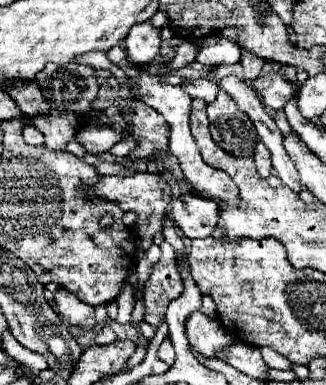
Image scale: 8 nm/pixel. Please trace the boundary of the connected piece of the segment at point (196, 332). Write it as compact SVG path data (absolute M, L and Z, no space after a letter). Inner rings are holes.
M195 310L195 314L187 318L185 334L189 344L209 358L215 358L219 350L227 348L233 342L233 336L223 330L223 324L219 320L207 318L201 310Z

